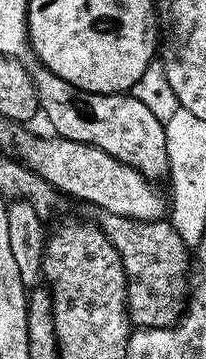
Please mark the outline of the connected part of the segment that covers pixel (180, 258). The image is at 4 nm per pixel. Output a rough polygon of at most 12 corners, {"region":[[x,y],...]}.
{"region":[[105,215],[128,283],[128,319],[170,328],[190,248],[167,219]]}

